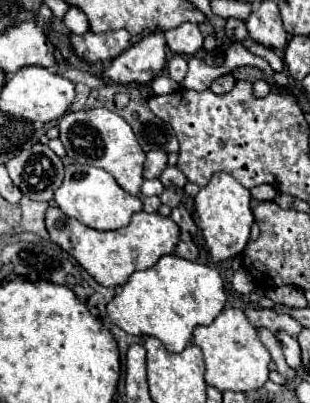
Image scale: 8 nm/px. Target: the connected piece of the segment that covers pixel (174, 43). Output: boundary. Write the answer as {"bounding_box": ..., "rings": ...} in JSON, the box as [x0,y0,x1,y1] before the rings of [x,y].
{"bounding_box":[165,22,203,54],"rings":[[[185,22],[173,30],[167,30],[165,38],[169,50],[177,54],[195,54],[201,50],[203,44],[203,34],[199,32],[199,26],[193,22]]]}

